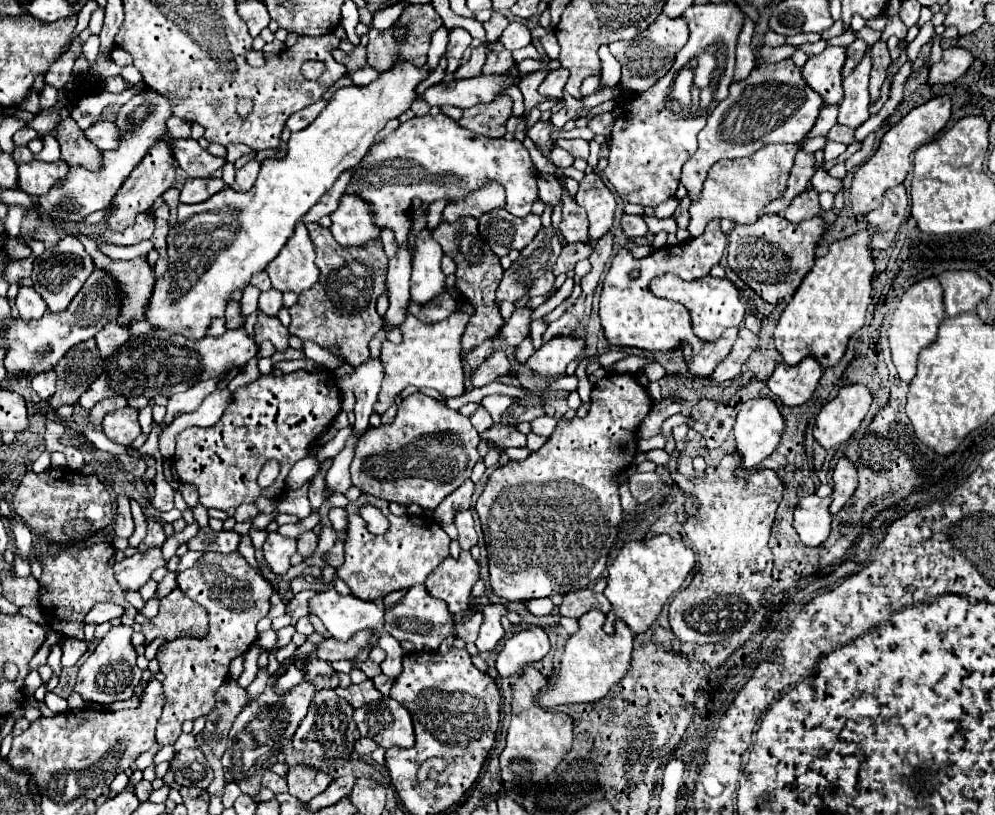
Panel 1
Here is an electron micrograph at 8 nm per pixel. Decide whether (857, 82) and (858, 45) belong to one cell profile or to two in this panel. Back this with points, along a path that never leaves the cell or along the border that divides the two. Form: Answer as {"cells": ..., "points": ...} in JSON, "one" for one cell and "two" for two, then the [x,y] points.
{"cells":"two","points":[[844,77],[850,76],[853,73],[853,70],[861,63],[861,60],[865,57],[865,54],[869,50],[871,50]]}

